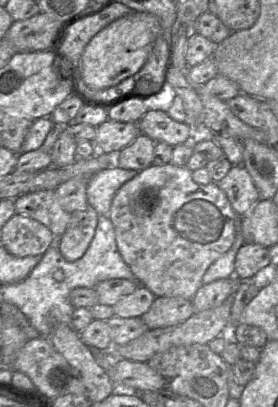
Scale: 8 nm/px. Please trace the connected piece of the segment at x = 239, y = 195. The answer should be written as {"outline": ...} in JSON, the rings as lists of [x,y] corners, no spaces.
{"outline":[[[233,165],[218,185],[227,195],[236,215],[240,217],[246,215],[261,199],[249,172],[242,165]]]}

